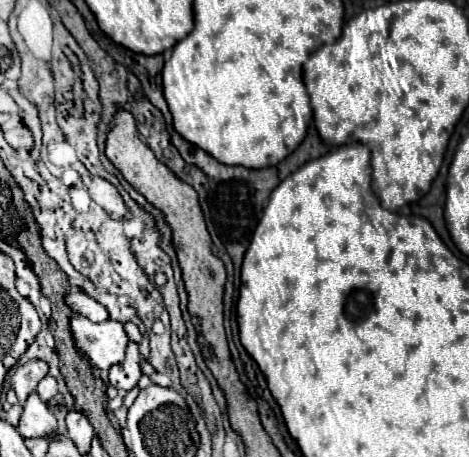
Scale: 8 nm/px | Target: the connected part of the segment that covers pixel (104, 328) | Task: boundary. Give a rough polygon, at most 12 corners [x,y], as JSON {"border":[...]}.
{"border":[[75,313],[77,349],[107,371],[125,359],[129,337],[123,323],[93,323]]}

